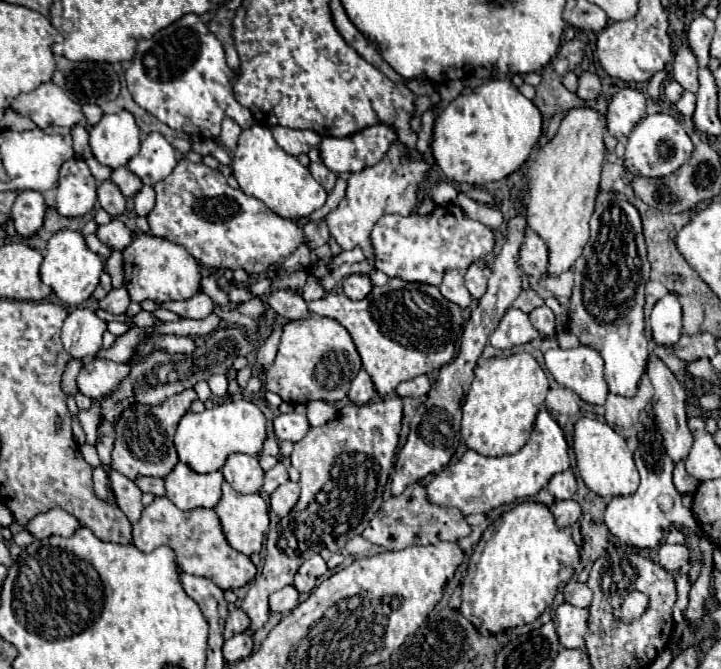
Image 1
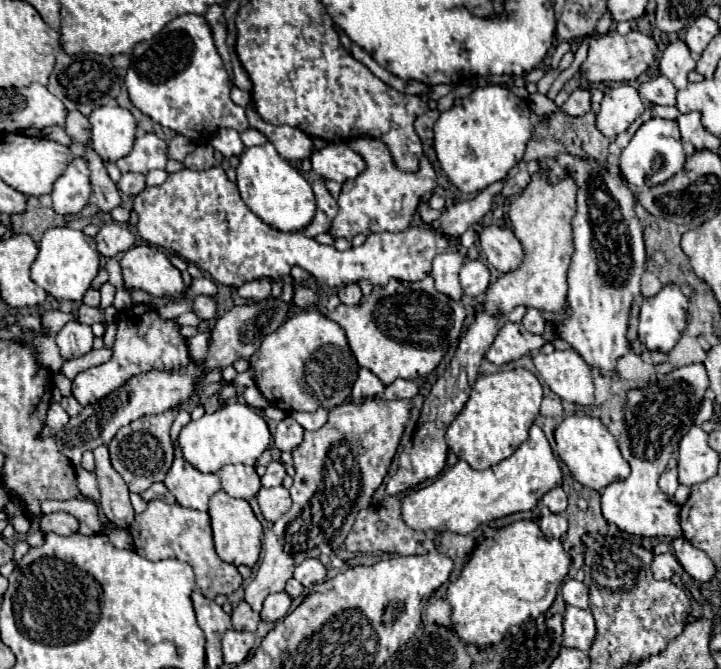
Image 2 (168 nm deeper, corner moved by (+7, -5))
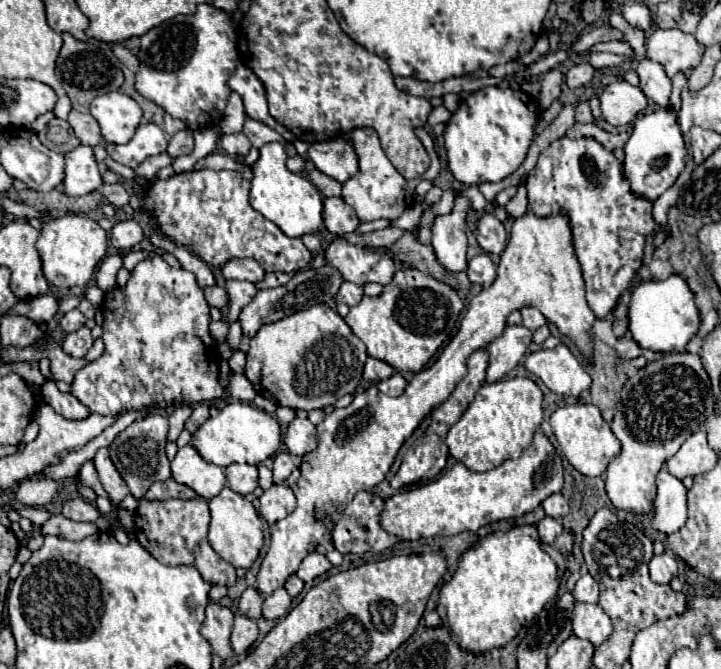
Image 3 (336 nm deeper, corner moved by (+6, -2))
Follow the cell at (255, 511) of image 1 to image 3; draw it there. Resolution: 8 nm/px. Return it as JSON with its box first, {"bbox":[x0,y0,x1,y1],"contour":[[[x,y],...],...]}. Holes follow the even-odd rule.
{"bbox":[209,487,263,569],"contour":[[[225,487],[217,497],[209,501],[211,511],[211,525],[209,525],[209,543],[211,547],[233,567],[245,567],[249,569],[253,561],[259,557],[259,551],[263,547],[263,525],[255,511],[255,507],[239,493]]]}

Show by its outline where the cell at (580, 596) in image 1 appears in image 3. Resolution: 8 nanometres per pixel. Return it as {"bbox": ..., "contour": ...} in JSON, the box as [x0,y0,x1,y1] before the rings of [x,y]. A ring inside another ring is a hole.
{"bbox":[573,573,599,603],"contour":[[[589,573],[581,575],[581,579],[577,581],[577,585],[573,589],[573,597],[579,603],[597,603],[599,601],[599,585],[597,585],[597,581]]]}

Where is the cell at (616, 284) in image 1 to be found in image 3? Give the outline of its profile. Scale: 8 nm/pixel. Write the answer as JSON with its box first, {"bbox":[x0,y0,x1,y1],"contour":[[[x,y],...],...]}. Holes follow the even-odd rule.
{"bbox":[525,137,661,319],"contour":[[[561,137],[553,141],[545,151],[541,151],[539,161],[535,169],[529,173],[525,185],[529,197],[529,205],[527,205],[529,213],[535,213],[537,217],[553,217],[563,213],[569,217],[575,255],[577,261],[581,263],[581,271],[585,279],[587,303],[595,313],[595,317],[603,319],[609,311],[615,309],[617,299],[629,287],[631,279],[641,267],[647,235],[661,231],[661,225],[653,219],[651,203],[631,193],[629,183],[623,177],[623,165],[615,159],[611,151],[607,151],[601,143],[597,143],[591,137],[579,137],[579,139]]]}

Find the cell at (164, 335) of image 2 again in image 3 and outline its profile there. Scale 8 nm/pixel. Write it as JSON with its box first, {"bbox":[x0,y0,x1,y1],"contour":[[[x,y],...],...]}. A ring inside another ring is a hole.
{"bbox":[71,255,225,415],"contour":[[[159,255],[151,257],[151,259],[145,259],[141,263],[135,265],[135,269],[131,271],[131,277],[127,281],[125,287],[115,287],[111,289],[109,293],[105,293],[105,301],[103,301],[103,341],[105,341],[105,353],[87,363],[83,369],[77,371],[73,383],[71,383],[71,395],[77,397],[91,413],[99,413],[99,415],[121,415],[125,411],[139,411],[139,409],[169,409],[173,405],[191,405],[191,403],[203,403],[203,401],[213,401],[213,399],[219,399],[225,389],[223,385],[219,383],[219,363],[221,363],[221,357],[219,357],[219,351],[217,351],[217,343],[213,339],[213,335],[209,333],[209,325],[211,325],[211,315],[209,315],[209,303],[203,295],[203,289],[197,285],[195,281],[195,275],[185,271],[185,269],[175,269],[175,267],[169,267]]]}

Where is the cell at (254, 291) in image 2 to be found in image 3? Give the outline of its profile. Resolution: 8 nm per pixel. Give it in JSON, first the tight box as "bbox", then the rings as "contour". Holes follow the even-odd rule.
{"bbox":[221,257,263,283],"contour":[[[243,257],[243,259],[229,259],[223,267],[221,273],[225,279],[239,279],[239,281],[251,281],[257,283],[263,279],[263,269],[255,259]]]}

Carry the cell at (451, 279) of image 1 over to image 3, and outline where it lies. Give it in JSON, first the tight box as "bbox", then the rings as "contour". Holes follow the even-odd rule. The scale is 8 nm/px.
{"bbox":[433,191,471,271],"contour":[[[463,191],[455,193],[455,205],[449,215],[435,217],[433,223],[433,247],[437,259],[449,271],[465,271],[467,269],[467,211],[471,209],[469,199]]]}

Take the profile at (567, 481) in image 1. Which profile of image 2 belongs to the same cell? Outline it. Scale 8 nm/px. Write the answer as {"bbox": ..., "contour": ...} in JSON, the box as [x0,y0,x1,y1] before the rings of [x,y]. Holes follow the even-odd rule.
{"bbox":[542,486,566,512],"contour":[[[556,486],[556,488],[552,488],[550,492],[546,492],[544,494],[544,498],[542,498],[542,504],[544,506],[548,506],[550,508],[550,512],[564,512],[566,510],[566,492],[562,490],[562,486]]]}

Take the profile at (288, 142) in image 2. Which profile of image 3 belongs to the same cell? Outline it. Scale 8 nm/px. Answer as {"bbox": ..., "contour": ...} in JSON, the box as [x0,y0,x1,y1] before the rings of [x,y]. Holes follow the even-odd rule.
{"bbox":[229,67,295,141],"contour":[[[237,67],[237,73],[233,73],[233,77],[229,77],[229,89],[235,91],[243,103],[245,103],[245,113],[247,117],[261,121],[265,125],[269,125],[271,129],[275,129],[283,139],[293,141],[295,137],[283,127],[279,125],[267,109],[267,97],[265,97],[265,87],[261,85],[261,81],[257,79],[257,75],[249,69],[249,67]]]}

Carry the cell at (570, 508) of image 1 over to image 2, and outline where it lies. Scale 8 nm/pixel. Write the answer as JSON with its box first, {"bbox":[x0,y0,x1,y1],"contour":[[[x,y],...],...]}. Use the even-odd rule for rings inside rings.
{"bbox":[538,510,568,538],"contour":[[[542,510],[542,516],[538,518],[538,526],[548,538],[560,538],[568,530],[568,520],[566,520],[564,512],[554,514],[554,512]]]}

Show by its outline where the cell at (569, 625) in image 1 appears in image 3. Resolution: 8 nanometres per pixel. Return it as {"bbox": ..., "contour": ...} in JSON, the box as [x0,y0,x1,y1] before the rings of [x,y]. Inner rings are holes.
{"bbox":[573,603,613,647],"contour":[[[577,603],[573,613],[573,635],[589,639],[595,647],[601,645],[613,631],[609,615],[599,605]]]}

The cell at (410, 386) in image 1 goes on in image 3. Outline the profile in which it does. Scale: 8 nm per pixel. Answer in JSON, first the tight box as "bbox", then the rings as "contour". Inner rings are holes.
{"bbox":[377,373,407,397],"contour":[[[395,373],[393,377],[389,377],[389,379],[385,379],[385,381],[379,381],[379,383],[377,383],[379,391],[383,391],[383,393],[387,393],[387,395],[391,395],[391,397],[401,395],[401,393],[405,391],[405,385],[407,385],[407,381],[403,379],[403,375],[401,375],[401,373]]]}

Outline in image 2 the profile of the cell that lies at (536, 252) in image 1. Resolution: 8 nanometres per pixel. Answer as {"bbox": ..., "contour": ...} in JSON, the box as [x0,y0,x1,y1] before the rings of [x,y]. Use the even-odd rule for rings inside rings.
{"bbox":[480,226,524,272],"contour":[[[486,226],[480,234],[480,246],[488,264],[500,272],[514,272],[524,262],[524,248],[508,228]]]}

